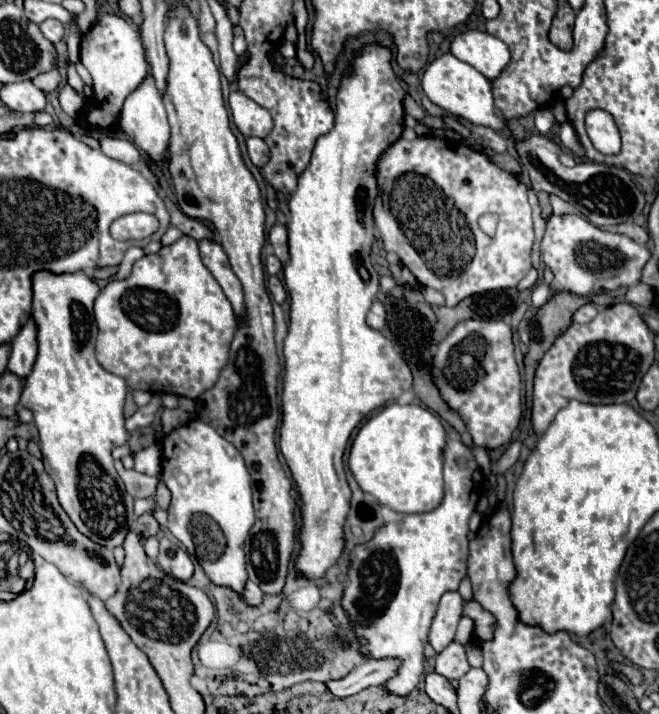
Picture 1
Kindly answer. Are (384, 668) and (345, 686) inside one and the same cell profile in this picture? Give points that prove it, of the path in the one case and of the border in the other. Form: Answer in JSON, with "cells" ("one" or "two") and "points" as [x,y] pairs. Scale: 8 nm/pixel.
{"cells":"one","points":[[370,666]]}

